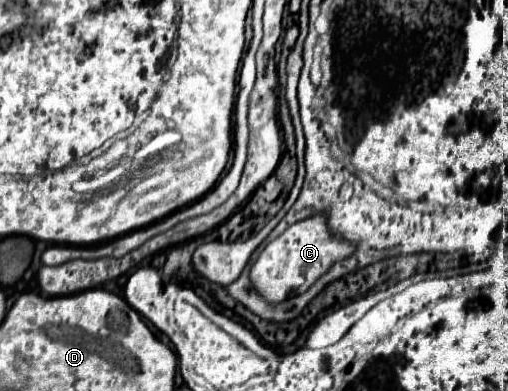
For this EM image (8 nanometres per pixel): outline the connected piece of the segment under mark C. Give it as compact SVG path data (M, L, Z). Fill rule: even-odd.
M316 214L308 220L292 224L284 234L272 240L252 266L250 280L258 292L264 292L266 300L282 302L290 294L306 292L330 268L330 264L348 258L352 250L354 250L352 244L332 238L326 228L324 216Z

